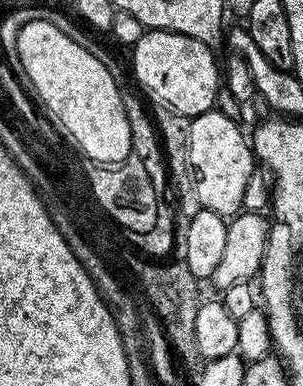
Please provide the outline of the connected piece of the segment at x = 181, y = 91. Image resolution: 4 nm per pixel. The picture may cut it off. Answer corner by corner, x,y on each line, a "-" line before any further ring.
150,29
144,32
136,45
131,46
130,53
131,76
132,73
136,76
135,84
145,94
152,93
152,101
168,105
185,119
209,113
215,106
216,95
222,88
222,69
218,61
216,65
216,55
206,47
206,43
198,43
198,39
190,39
190,35
185,33

